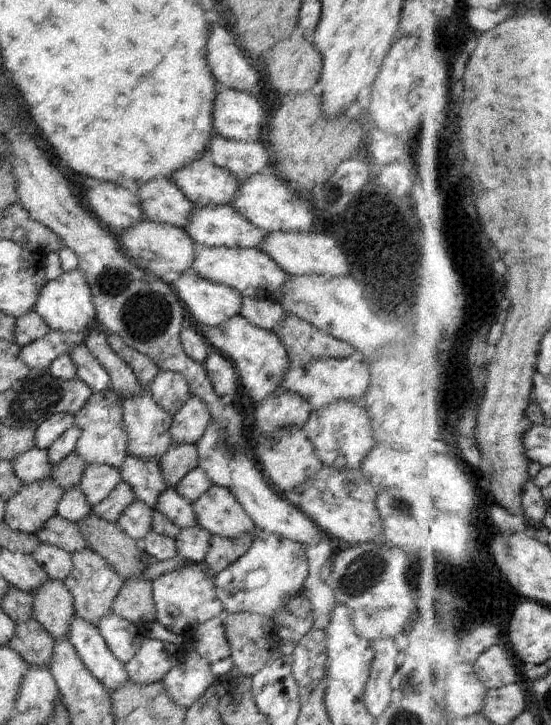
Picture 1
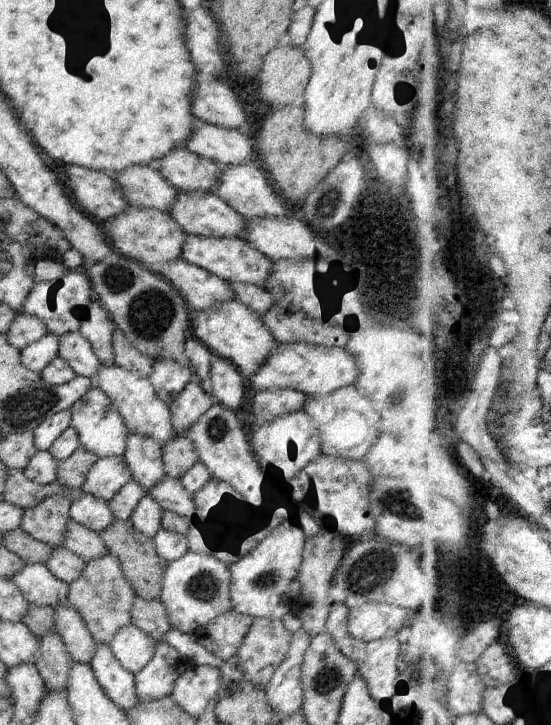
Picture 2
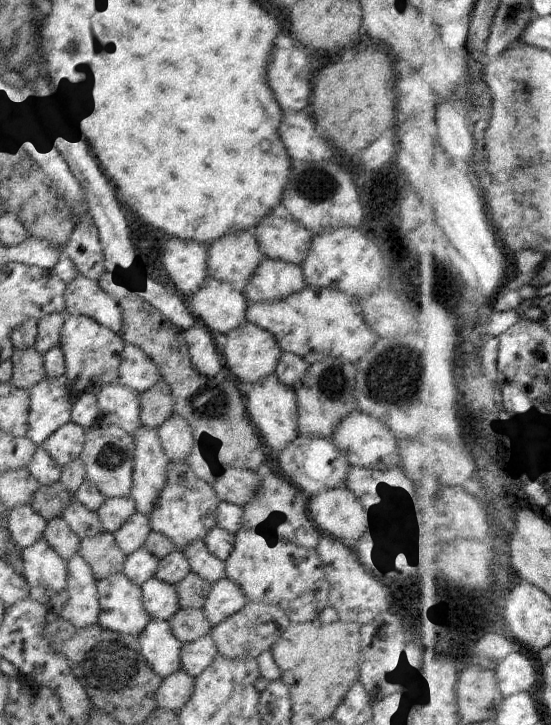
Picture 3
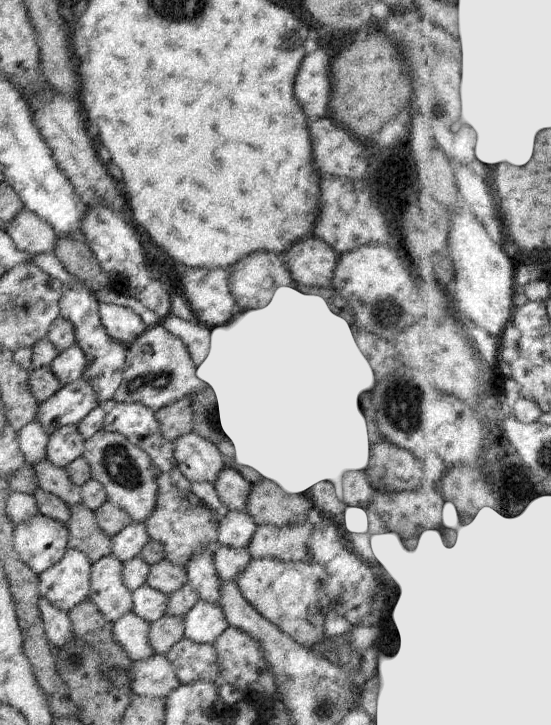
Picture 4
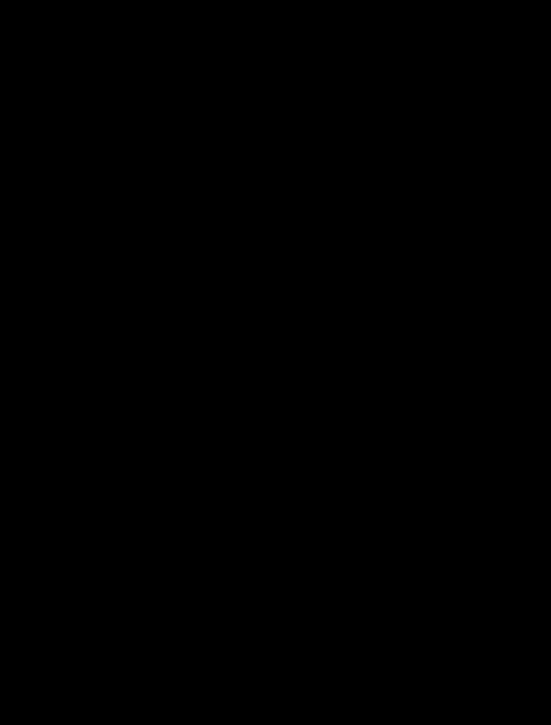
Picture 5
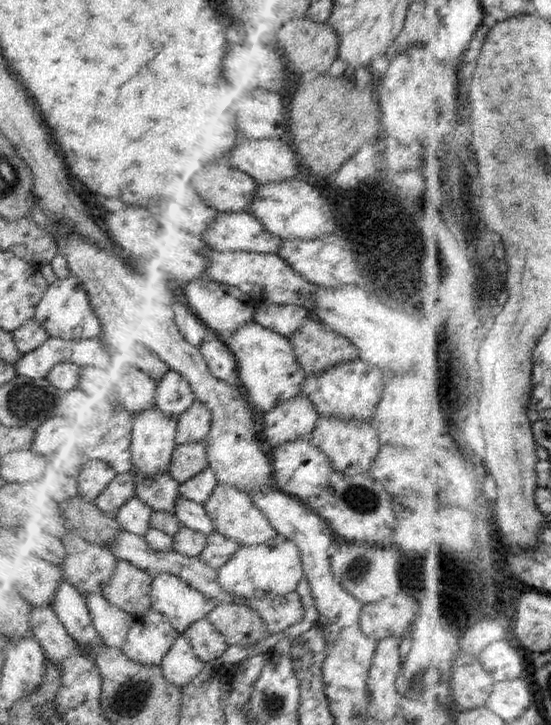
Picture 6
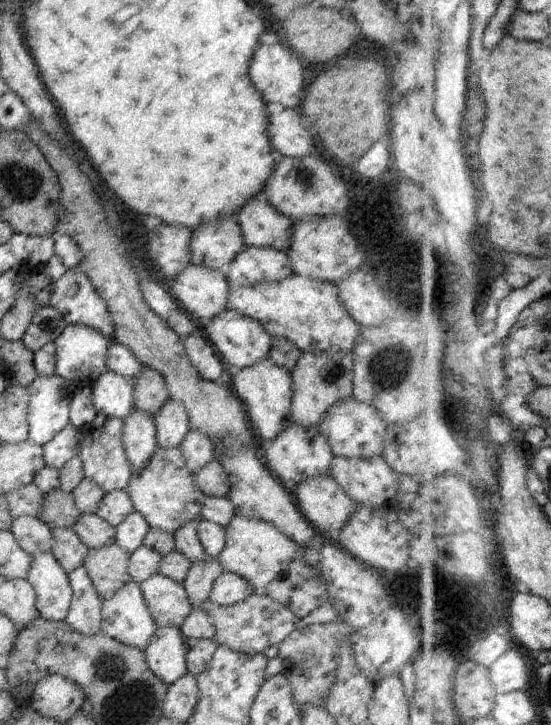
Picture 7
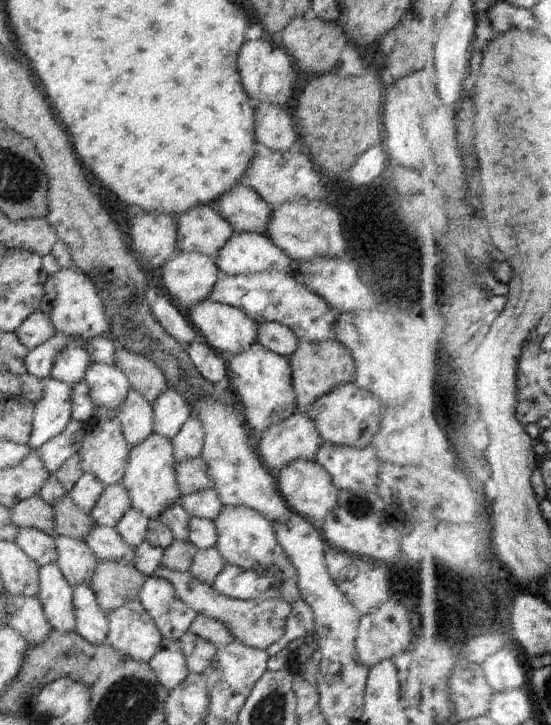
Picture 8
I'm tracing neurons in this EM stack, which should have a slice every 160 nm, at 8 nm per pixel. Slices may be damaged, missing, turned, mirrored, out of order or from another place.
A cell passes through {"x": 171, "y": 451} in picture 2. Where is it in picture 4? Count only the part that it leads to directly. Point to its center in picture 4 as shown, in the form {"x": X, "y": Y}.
{"x": 275, "y": 502}

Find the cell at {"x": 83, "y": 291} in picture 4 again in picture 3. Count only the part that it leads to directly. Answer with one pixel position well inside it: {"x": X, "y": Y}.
{"x": 92, "y": 352}

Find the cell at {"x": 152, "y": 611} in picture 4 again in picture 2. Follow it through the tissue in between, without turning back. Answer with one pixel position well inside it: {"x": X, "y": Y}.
{"x": 196, "y": 589}

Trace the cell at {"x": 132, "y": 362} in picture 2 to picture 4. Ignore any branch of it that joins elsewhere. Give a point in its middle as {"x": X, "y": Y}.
{"x": 176, "y": 419}

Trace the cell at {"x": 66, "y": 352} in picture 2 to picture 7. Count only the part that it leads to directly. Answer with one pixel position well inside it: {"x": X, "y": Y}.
{"x": 113, "y": 394}

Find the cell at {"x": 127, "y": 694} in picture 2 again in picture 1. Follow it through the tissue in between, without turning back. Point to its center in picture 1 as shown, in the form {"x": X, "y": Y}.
{"x": 84, "y": 637}

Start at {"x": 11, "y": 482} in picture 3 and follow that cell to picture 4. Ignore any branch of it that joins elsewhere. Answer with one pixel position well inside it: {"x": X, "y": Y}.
{"x": 4, "y": 457}

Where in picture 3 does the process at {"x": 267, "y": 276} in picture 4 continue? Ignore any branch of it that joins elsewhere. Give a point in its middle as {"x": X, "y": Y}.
{"x": 232, "y": 259}

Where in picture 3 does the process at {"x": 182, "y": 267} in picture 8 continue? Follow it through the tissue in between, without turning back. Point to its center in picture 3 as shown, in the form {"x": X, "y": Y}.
{"x": 219, "y": 307}

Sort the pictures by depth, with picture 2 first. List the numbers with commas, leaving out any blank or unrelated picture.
2, 1, 6, 8, 7, 3, 4

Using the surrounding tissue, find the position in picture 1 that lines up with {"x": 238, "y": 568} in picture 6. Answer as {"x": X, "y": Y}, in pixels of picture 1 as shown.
{"x": 234, "y": 575}

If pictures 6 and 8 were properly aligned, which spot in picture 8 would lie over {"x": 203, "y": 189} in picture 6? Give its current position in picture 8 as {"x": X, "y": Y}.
{"x": 202, "y": 198}

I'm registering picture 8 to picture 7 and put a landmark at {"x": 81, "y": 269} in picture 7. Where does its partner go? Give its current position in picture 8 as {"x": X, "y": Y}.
{"x": 81, "y": 269}

